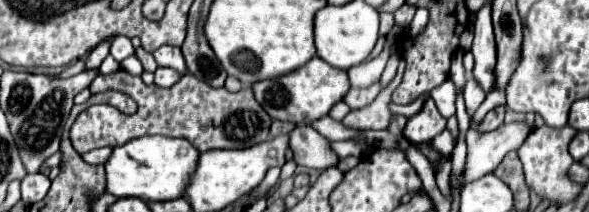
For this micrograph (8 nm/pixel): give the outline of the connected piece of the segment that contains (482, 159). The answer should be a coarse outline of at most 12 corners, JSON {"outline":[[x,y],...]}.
{"outline":[[531,127],[467,131],[463,183],[493,173]]}

